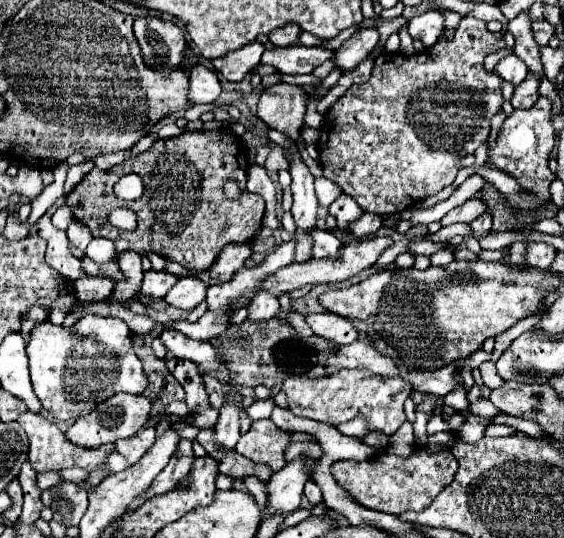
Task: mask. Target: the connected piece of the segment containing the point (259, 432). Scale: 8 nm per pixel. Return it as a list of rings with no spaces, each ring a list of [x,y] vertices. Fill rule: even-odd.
[[[257,420],[251,430],[241,436],[235,450],[251,462],[265,464],[271,472],[277,472],[287,464],[285,450],[289,446],[289,436],[291,433],[279,430],[273,420]]]

